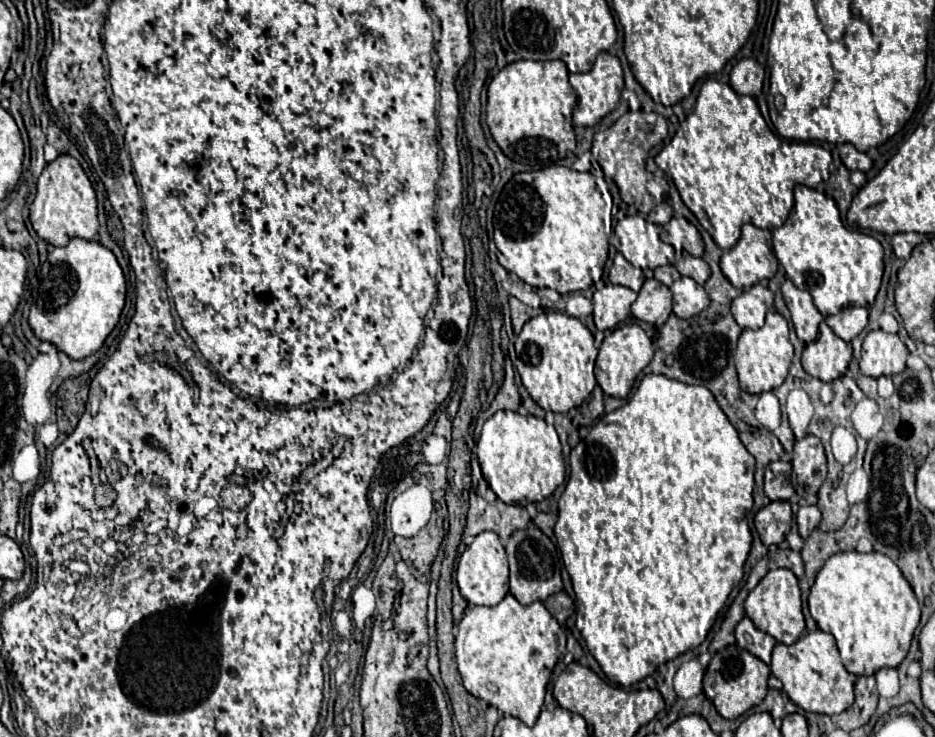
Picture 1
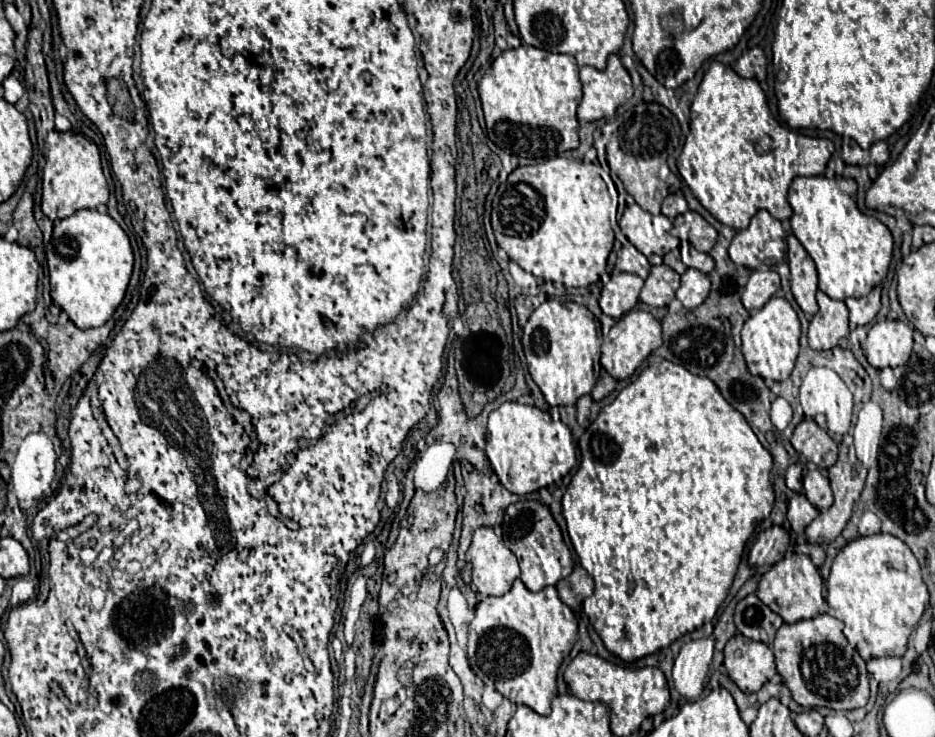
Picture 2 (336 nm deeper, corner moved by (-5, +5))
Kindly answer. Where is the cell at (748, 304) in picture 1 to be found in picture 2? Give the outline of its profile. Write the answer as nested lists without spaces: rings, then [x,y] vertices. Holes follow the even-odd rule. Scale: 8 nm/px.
[[[759,269],[759,271],[753,271],[747,285],[745,285],[745,291],[743,291],[743,307],[747,311],[751,309],[761,309],[777,291],[779,291],[781,283],[779,283],[779,275],[771,269]]]

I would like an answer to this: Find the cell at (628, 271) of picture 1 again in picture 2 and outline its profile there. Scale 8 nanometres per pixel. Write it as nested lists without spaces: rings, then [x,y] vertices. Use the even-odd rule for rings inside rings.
[[[625,243],[617,257],[617,269],[625,271],[625,273],[635,273],[641,279],[647,279],[651,265],[643,253],[639,253],[631,243]]]

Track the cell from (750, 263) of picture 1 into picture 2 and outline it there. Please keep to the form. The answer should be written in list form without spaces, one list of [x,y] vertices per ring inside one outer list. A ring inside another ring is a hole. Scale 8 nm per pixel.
[[[759,211],[747,229],[737,231],[737,235],[731,241],[729,247],[729,257],[735,265],[747,267],[747,269],[761,269],[761,265],[765,263],[775,263],[773,259],[765,259],[761,261],[761,253],[765,249],[767,241],[777,241],[777,239],[785,239],[785,229],[781,225],[779,219],[771,217],[767,211]]]

